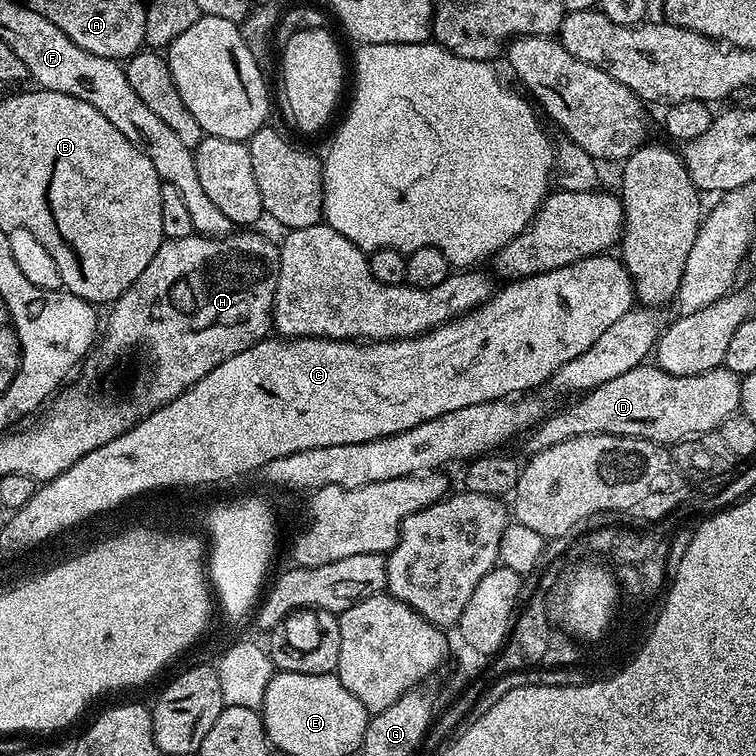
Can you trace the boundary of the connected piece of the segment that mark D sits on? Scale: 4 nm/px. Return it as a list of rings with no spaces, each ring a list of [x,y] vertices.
[[[645,362],[626,370],[611,382],[591,388],[579,397],[577,404],[565,412],[541,419],[523,437],[525,453],[550,450],[558,442],[566,442],[575,436],[586,434],[614,434],[642,438],[661,446],[673,446],[687,436],[714,432],[726,418],[737,415],[740,406],[740,377],[729,368],[718,367],[702,374],[670,374],[657,368],[655,363]]]

